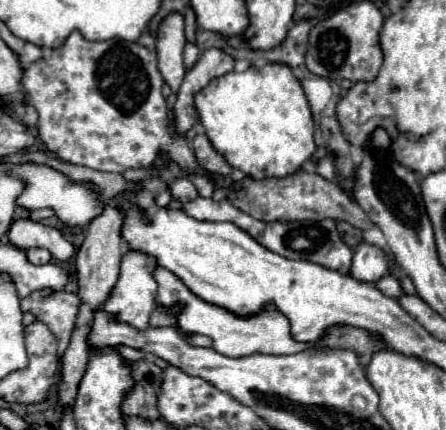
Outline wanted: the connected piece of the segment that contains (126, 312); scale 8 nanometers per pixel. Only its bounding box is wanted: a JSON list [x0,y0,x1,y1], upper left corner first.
[102,252,156,330]

